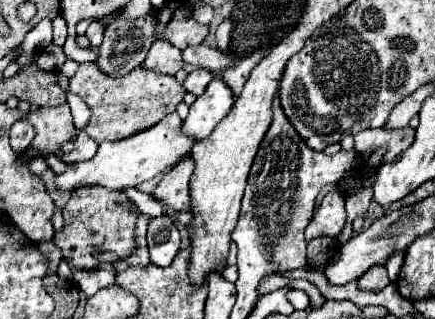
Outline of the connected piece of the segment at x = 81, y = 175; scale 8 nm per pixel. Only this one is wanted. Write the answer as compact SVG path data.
M172 112L140 134L134 134L120 142L102 142L94 158L76 164L76 168L66 170L64 174L58 174L56 186L62 190L74 190L76 186L104 186L110 190L120 190L126 186L138 186L140 182L154 178L162 170L174 166L180 158L188 156L192 144L196 142L194 138L188 138L180 132L180 122L182 120L178 118L178 114Z

